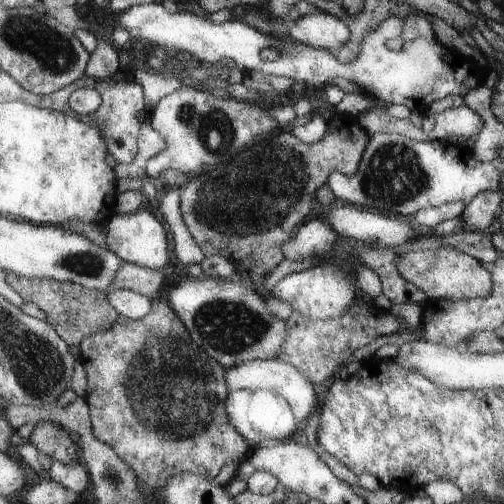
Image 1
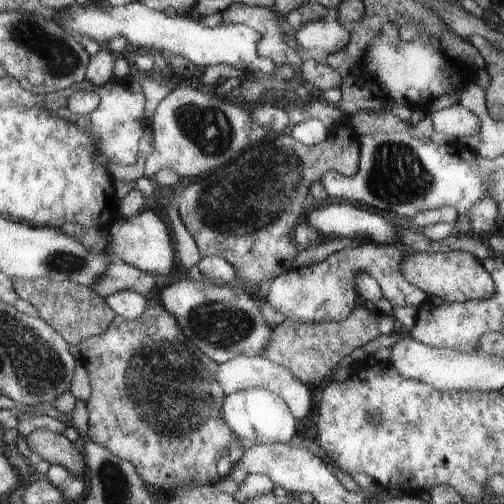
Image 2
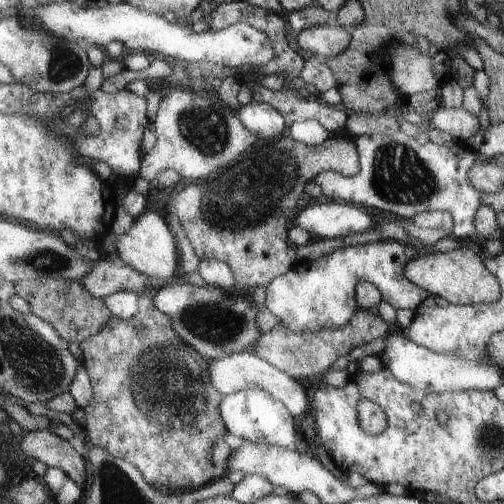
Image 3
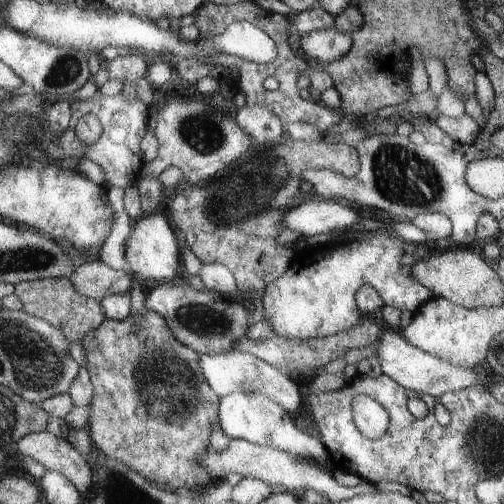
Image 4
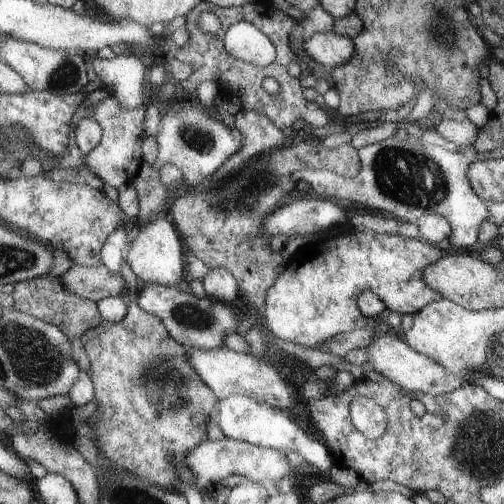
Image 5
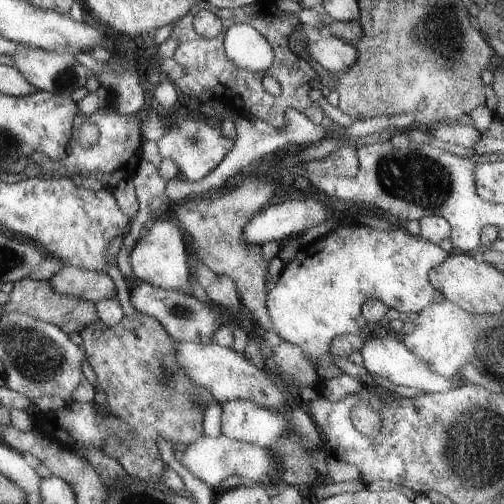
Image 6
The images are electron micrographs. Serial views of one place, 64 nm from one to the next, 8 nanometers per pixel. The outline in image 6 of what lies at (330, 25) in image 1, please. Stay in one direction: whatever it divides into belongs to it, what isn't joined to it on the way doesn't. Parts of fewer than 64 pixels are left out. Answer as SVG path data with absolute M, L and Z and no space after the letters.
M319 32L307 38L309 56L325 70L337 74L357 60L357 50L351 42L341 40L329 32Z

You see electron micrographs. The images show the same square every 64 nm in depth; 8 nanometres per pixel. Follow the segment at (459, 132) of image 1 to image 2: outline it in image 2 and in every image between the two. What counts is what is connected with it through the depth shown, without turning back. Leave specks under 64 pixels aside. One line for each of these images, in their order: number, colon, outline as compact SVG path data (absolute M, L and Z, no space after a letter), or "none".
2: M461 104L457 106L451 106L451 108L445 108L441 112L435 112L435 114L429 114L431 118L431 142L463 142L465 138L473 138L479 134L479 118L465 110Z

